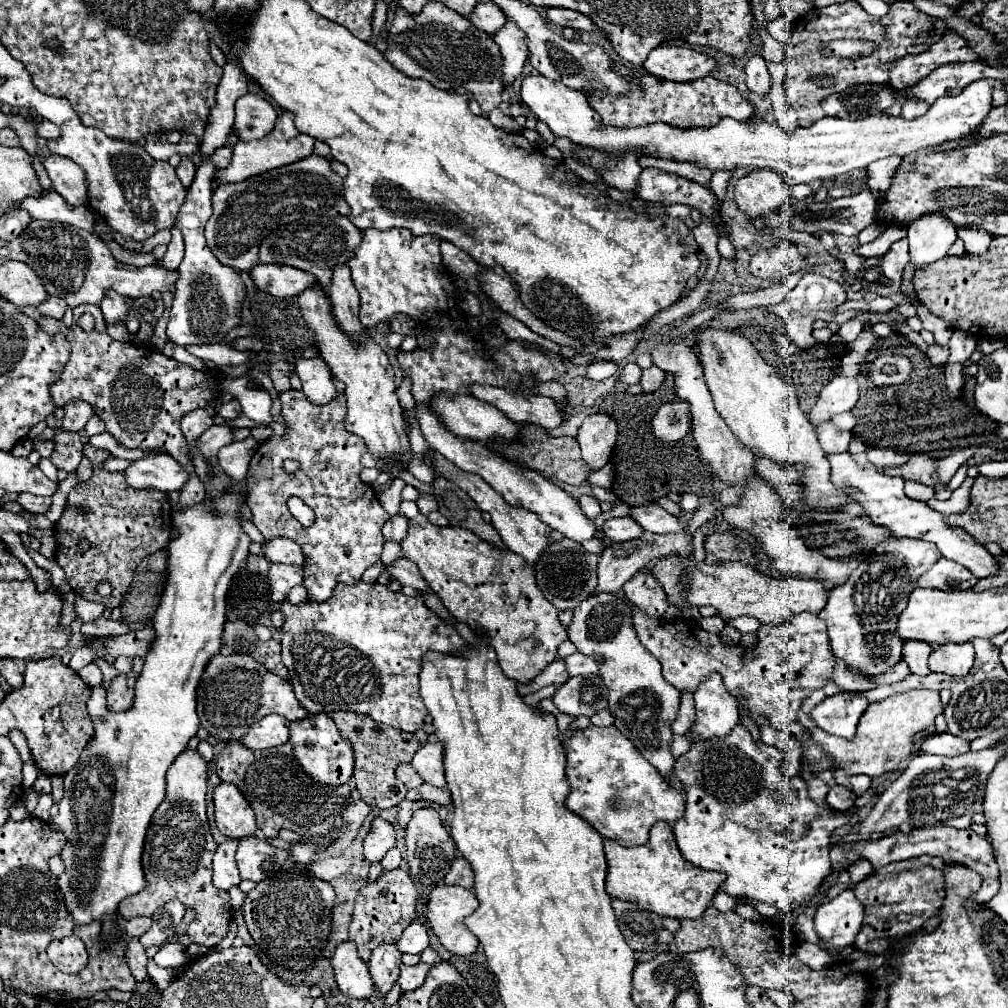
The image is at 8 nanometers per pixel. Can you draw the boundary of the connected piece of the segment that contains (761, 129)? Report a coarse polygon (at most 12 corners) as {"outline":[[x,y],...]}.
{"outline":[[539,73],[521,101],[555,137],[815,185],[973,133],[999,81],[913,121],[823,117],[785,133],[711,129],[601,127],[587,97]]}

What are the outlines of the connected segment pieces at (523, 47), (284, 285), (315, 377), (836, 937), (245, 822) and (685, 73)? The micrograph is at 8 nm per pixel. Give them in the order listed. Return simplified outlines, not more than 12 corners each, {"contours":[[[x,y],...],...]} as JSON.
{"contours":[[[511,19],[493,35],[511,89],[527,59],[527,37]],[[259,263],[249,275],[261,291],[291,299],[315,285],[315,275]],[[321,357],[297,359],[301,391],[313,405],[335,399],[333,375]],[[851,889],[819,905],[815,931],[837,949],[861,929],[863,905]],[[231,783],[213,789],[217,829],[233,839],[257,831],[255,813]],[[659,45],[643,67],[665,81],[709,75],[715,59],[687,47]]]}

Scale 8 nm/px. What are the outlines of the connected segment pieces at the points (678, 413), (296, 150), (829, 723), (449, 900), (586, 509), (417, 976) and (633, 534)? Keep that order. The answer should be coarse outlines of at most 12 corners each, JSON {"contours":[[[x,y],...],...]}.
{"contours":[[[663,405],[653,419],[653,435],[679,441],[689,431],[689,407]],[[281,111],[263,139],[239,141],[219,183],[295,163],[313,153],[315,139]],[[857,693],[827,697],[811,719],[829,735],[853,739],[869,701]],[[437,885],[425,917],[453,955],[471,955],[477,937],[463,923],[479,905],[459,885]],[[581,497],[579,503],[589,519],[601,513],[599,501],[589,497]],[[401,965],[401,993],[419,989],[429,965]],[[631,517],[605,521],[603,535],[615,543],[639,539],[643,529]]]}

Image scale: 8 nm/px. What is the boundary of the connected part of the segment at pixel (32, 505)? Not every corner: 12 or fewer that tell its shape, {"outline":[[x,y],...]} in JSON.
{"outline":[[21,493],[17,501],[29,513],[45,513],[51,497]]}

